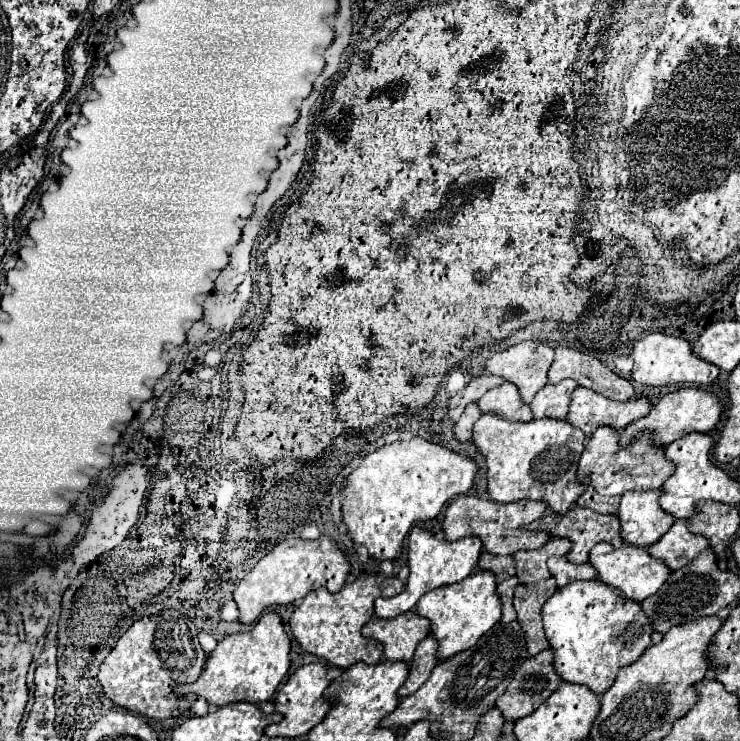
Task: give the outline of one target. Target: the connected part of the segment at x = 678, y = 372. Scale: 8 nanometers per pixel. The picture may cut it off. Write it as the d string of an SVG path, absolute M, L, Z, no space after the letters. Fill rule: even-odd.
M652 332L642 340L638 340L632 348L632 358L634 358L632 378L638 384L646 384L646 386L666 386L666 384L678 384L678 382L712 384L712 380L720 372L720 368L716 368L714 364L706 364L706 360L692 356L692 346L688 340L680 336L668 336L662 332Z

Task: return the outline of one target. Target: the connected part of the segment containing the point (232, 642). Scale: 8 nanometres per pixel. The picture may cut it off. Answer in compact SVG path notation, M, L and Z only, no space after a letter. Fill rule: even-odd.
M276 612L264 614L252 630L224 636L216 650L208 654L204 670L194 684L176 686L176 694L184 696L194 692L208 700L212 706L226 706L232 702L260 704L274 696L278 684L286 676L290 666L290 638L284 630L282 618Z

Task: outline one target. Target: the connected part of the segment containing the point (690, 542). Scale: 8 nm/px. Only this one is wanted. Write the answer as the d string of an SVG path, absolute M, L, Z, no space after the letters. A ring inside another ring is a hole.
M676 520L672 528L648 548L648 552L654 558L666 560L672 570L678 570L690 564L694 556L700 554L706 546L708 542L704 540L704 536L694 536L692 532L688 532L688 520Z

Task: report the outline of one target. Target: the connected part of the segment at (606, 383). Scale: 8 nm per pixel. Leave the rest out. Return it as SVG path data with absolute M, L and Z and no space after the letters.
M564 346L556 348L556 356L548 370L548 378L552 384L564 378L572 378L580 386L592 388L602 396L620 402L630 400L634 396L634 388L626 378L614 374L598 358L584 354L576 348L564 348Z

